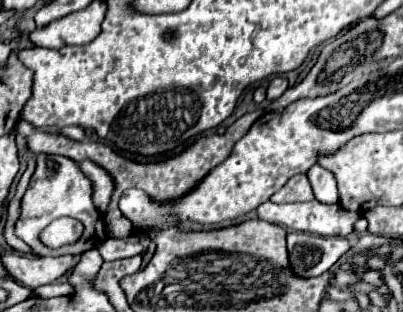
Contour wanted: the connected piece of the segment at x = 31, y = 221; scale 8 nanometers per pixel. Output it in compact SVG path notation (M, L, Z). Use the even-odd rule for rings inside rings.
M38 155L34 177L30 181L26 195L22 197L22 215L16 223L16 235L32 249L32 255L38 255L38 257L84 253L88 249L98 247L98 243L102 243L106 239L106 231L104 231L104 219L98 213L98 209L94 207L90 195L92 195L90 181L86 179L86 175L78 169L78 165L72 159L66 159L66 165L64 165L62 157ZM58 217L74 217L84 225L84 237L80 239L78 245L68 245L62 249L48 249L38 241L38 235L42 233L42 229Z

